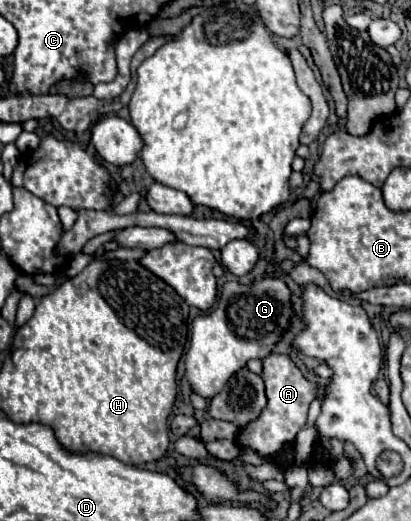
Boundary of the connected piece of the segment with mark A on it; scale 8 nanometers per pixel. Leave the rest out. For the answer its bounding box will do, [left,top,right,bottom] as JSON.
[236,353,318,459]

